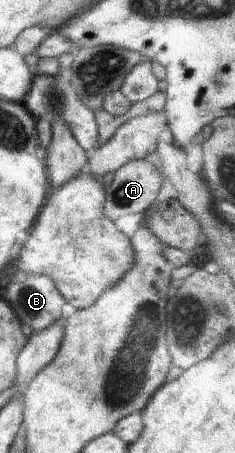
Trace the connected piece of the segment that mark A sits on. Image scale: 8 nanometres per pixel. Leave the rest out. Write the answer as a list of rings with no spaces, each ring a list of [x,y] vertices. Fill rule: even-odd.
[[[132,160],[115,172],[113,184],[105,191],[105,216],[116,221],[127,214],[141,214],[157,198],[161,176],[147,160]]]

